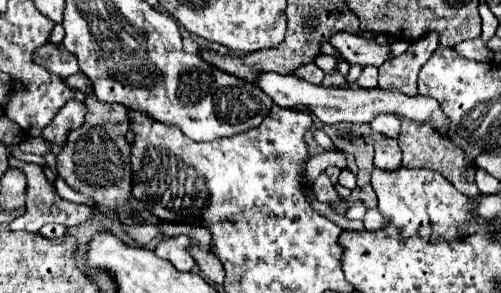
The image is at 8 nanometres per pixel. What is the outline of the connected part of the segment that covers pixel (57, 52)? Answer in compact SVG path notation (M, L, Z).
M42 45L40 49L36 49L36 59L42 67L52 69L52 73L58 73L60 77L70 77L78 71L78 63L74 61L72 53L66 53L66 49L62 49L62 45Z

